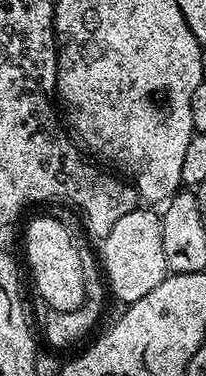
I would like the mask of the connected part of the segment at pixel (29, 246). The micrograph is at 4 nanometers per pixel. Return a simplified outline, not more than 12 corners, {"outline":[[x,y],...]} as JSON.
{"outline":[[55,215],[24,229],[24,257],[51,311],[84,302],[82,259]]}

